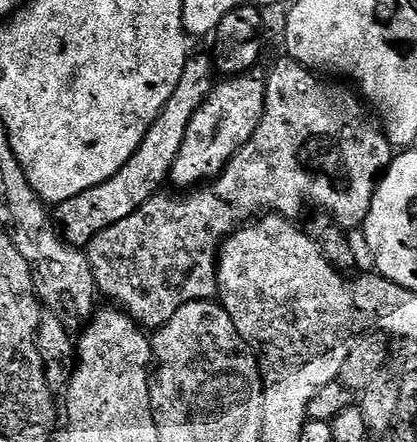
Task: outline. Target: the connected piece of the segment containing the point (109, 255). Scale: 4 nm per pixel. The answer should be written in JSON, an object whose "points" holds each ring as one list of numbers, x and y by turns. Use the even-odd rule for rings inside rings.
{"points":[[281,55,281,58,274,63,273,70,267,73,265,77,265,110,263,111,263,119,259,123,259,127,251,135,248,143,230,159,227,167,219,176,214,177,211,183,194,188,184,195,178,195,176,192,173,192,173,194,168,193,168,191,162,191,156,197,147,199,147,203,143,203,143,207,139,207,139,211,135,211,135,215,127,215,127,219,122,219,121,222,107,227,107,231,99,231,99,235,95,235,95,239,87,247,87,252,98,290,104,296,106,293,113,300,110,302,114,306,119,307,122,313,128,313,136,325,140,325,146,331,156,331,163,328,169,322,171,315,175,315,175,311,179,311,179,307,183,307,192,301,212,301,218,296,217,259,221,242,230,233,236,233,242,225,254,220,258,215,268,211,273,215,297,219,297,216,301,213,301,201,306,201,307,204,314,205,314,210,333,217,337,224,345,231,362,228,367,215,371,211,371,203,375,199,377,182,385,176,385,173,389,170,389,165,393,161,395,146,389,142,384,128,370,116,366,106,363,104,362,98,352,88,349,88,350,90,344,89,343,86,332,85,329,81,332,80,322,79,314,70,306,69,304,65,300,65,294,57]]}

